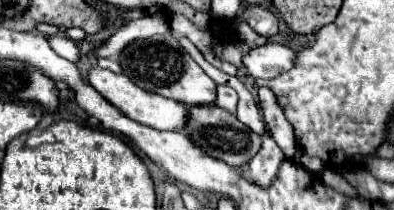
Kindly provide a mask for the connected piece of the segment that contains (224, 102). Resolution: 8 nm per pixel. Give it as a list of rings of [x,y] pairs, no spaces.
[[[218,85],[216,105],[222,107],[222,109],[236,109],[236,105],[238,105],[238,93],[236,93],[232,87]]]

